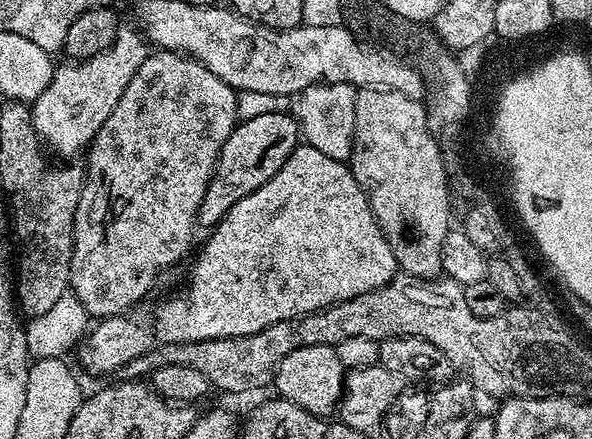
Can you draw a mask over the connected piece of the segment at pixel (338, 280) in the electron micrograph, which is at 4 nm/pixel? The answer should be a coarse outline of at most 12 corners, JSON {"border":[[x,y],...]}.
{"border":[[293,149],[185,290],[102,318],[116,375],[158,344],[251,336],[399,273],[352,169]]}

